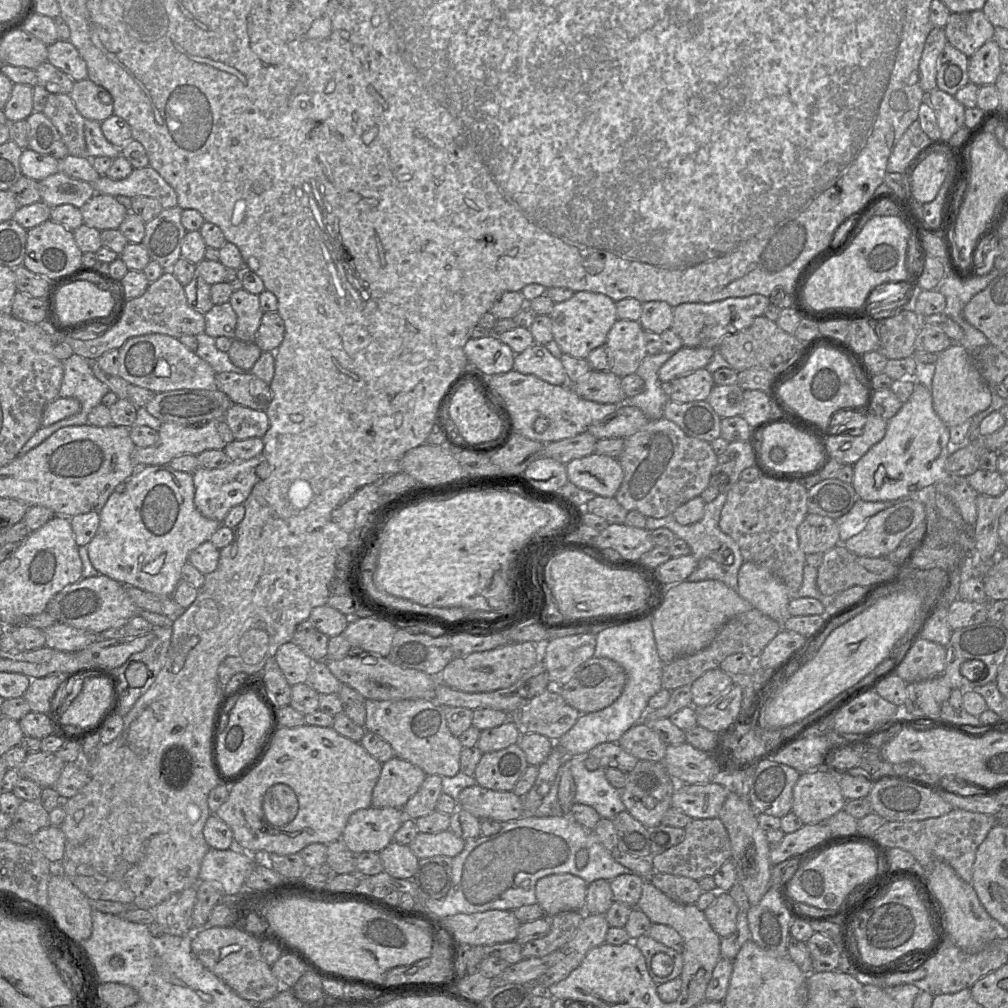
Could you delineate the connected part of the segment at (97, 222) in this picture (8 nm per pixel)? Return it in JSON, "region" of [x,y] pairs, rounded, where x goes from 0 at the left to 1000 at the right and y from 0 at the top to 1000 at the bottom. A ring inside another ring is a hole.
{"region":[[[94,191],[79,206],[82,220],[99,229],[116,227],[128,210],[114,194]]]}

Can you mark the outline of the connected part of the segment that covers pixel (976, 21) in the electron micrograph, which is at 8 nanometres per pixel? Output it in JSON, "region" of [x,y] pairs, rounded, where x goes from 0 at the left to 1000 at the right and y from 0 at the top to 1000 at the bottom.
{"region":[[[972,11],[942,13],[936,27],[939,44],[963,57],[977,42],[986,37],[987,27]]]}

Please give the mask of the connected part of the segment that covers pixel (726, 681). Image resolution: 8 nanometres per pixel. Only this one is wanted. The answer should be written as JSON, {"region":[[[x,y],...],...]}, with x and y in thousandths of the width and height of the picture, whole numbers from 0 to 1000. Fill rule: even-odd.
{"region":[[[714,663],[702,665],[686,681],[687,700],[696,702],[705,698],[728,678],[728,672]]]}

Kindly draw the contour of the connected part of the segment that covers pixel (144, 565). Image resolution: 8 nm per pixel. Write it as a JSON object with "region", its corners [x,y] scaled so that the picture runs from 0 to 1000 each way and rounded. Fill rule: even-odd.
{"region":[[[168,461],[138,463],[113,486],[97,509],[98,523],[85,543],[88,556],[98,570],[160,591],[173,588],[180,577],[180,565],[187,559],[188,548],[207,537],[220,520],[202,513],[193,502],[191,469],[175,467]]]}

